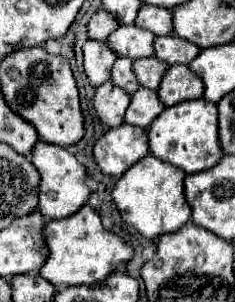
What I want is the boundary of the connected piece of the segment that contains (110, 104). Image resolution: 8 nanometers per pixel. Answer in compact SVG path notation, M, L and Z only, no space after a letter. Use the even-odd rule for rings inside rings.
M110 80L100 88L96 88L94 110L96 110L96 116L100 118L100 124L106 130L122 124L128 104L130 104L130 94L124 94L124 90L120 90L118 86L112 86Z

